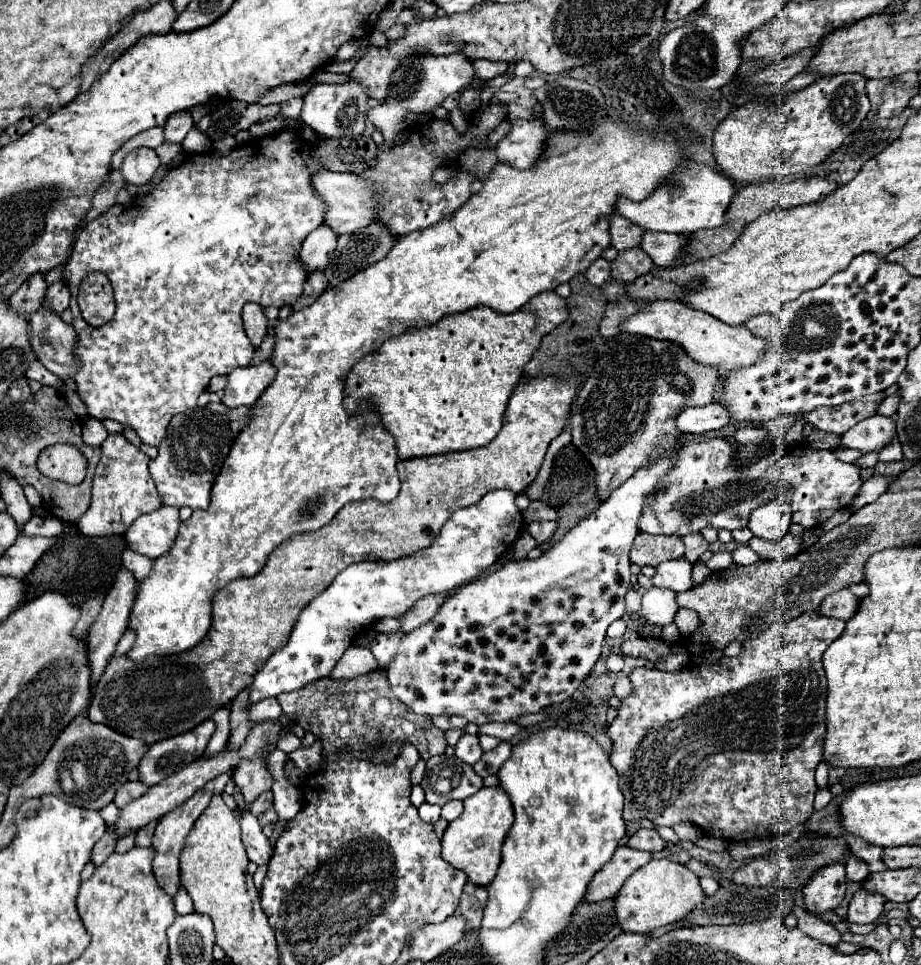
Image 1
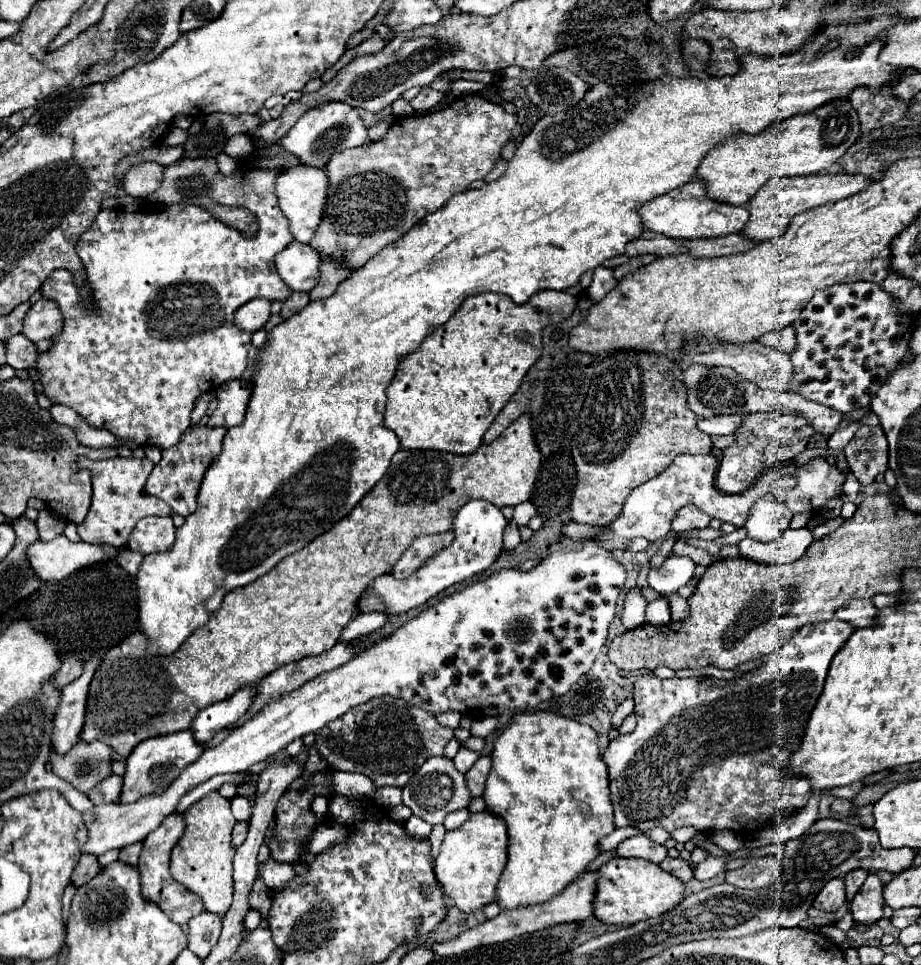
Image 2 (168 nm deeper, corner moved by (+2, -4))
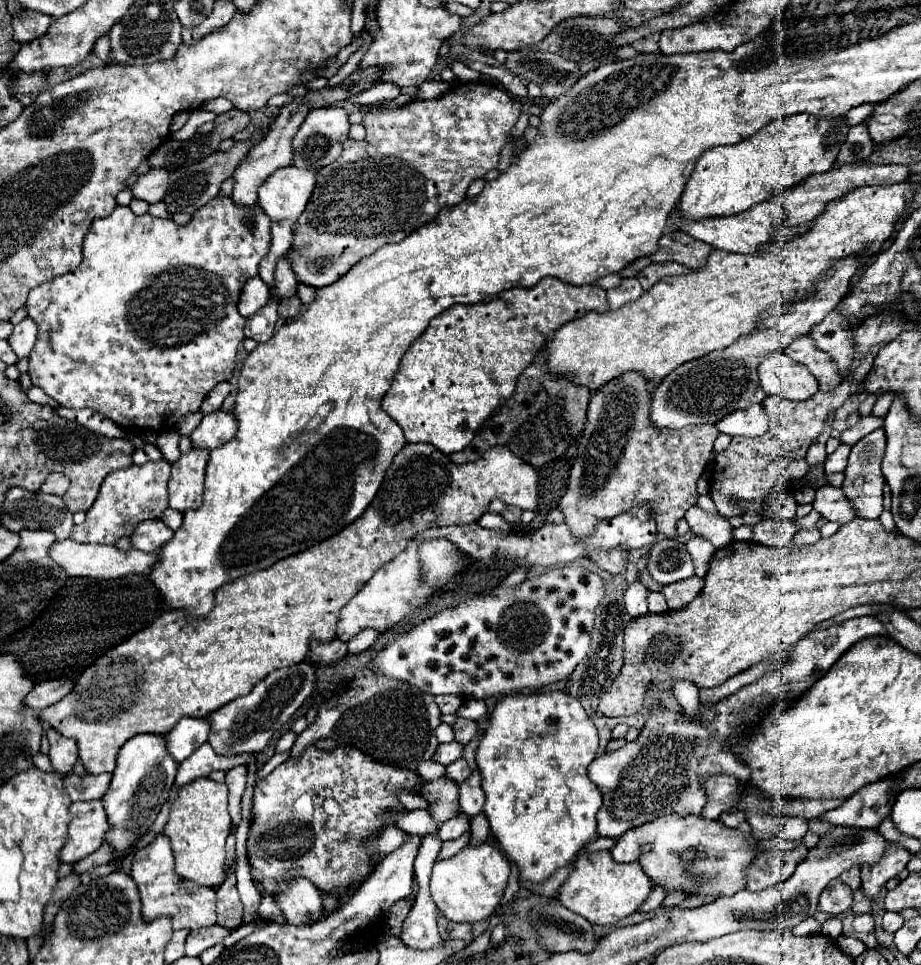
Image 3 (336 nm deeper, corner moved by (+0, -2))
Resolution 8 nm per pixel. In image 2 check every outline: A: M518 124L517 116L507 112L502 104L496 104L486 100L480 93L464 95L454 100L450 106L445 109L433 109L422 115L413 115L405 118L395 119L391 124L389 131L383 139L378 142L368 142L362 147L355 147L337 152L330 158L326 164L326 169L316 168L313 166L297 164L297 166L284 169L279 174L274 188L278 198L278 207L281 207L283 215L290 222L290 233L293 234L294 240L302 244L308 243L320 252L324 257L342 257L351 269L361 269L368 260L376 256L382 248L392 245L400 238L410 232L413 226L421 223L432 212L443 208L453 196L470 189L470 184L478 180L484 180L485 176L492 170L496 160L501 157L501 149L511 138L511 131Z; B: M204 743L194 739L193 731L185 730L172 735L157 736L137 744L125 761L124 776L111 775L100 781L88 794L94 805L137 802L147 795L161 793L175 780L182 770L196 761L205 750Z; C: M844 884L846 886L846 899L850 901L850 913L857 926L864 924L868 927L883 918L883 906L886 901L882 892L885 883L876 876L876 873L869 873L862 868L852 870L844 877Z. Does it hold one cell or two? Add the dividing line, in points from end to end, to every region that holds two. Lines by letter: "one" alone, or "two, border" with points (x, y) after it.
A: two, border (326, 169), (328, 195), (325, 200), (324, 214), (314, 235), (307, 242)
B: two, border (122, 776), (121, 789), (119, 802)
C: two, border (869, 873), (859, 887), (850, 901)

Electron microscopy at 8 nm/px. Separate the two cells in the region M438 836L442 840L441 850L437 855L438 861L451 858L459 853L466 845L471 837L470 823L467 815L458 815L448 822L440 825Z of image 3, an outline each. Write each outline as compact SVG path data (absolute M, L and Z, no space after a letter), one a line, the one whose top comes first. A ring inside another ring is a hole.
M458 815L457 817L453 817L448 822L444 822L443 825L440 825L440 829L438 832L438 836L442 840L451 841L457 840L466 830L470 823L468 822L467 815Z
M468 827L457 840L445 841L442 842L441 850L437 855L438 861L446 858L451 858L455 854L459 853L466 845L471 837L471 828Z

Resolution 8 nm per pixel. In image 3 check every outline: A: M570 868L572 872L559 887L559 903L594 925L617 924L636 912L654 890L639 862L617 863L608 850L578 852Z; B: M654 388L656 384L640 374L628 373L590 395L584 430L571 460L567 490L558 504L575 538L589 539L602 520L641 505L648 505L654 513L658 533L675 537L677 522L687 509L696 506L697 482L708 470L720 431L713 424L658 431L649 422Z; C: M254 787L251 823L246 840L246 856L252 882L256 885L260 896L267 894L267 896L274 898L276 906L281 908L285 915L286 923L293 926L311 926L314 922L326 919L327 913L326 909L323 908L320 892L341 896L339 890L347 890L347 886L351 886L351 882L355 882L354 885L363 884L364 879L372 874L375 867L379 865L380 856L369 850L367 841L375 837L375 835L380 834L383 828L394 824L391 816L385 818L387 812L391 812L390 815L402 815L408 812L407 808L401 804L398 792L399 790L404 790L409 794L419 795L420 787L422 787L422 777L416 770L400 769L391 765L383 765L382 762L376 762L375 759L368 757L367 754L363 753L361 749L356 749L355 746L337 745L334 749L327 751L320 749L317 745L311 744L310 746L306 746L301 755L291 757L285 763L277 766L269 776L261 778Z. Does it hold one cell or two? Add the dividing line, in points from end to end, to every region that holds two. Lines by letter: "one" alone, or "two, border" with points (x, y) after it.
A: one
B: one
C: two, border (320, 891), (306, 877), (294, 877), (284, 880), (279, 885), (275, 897)

